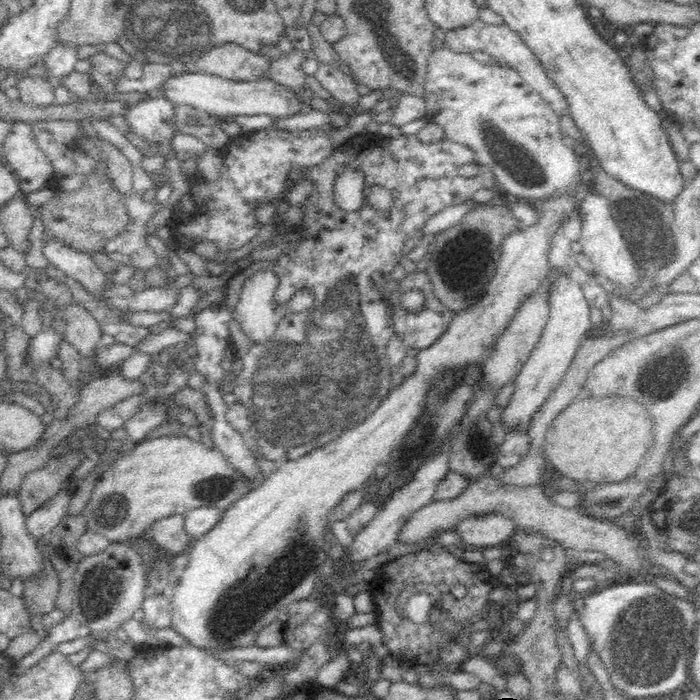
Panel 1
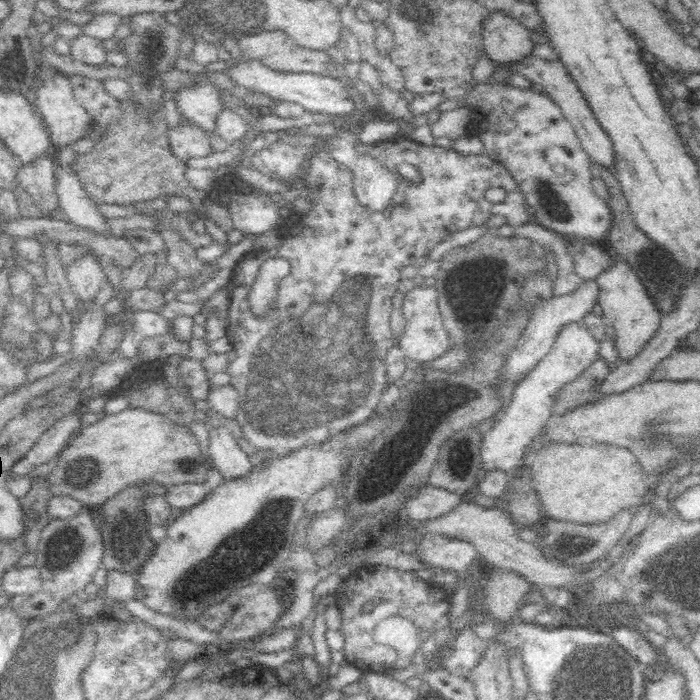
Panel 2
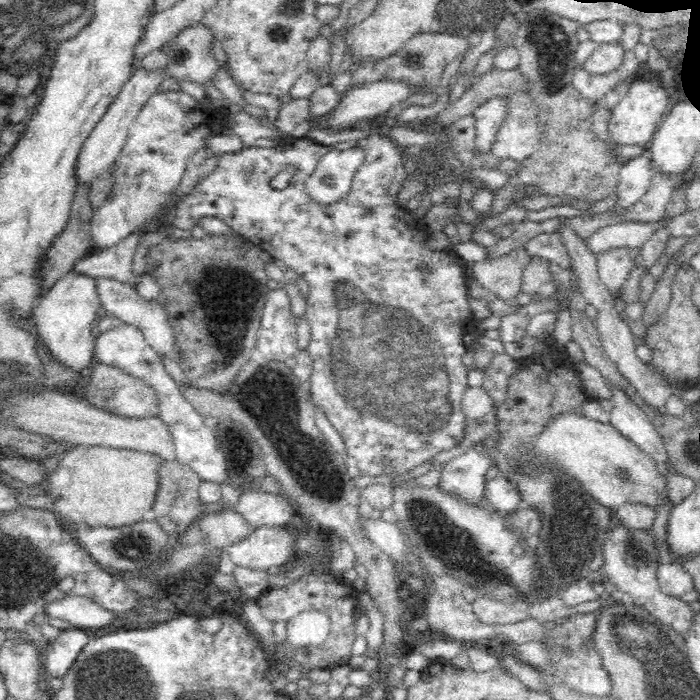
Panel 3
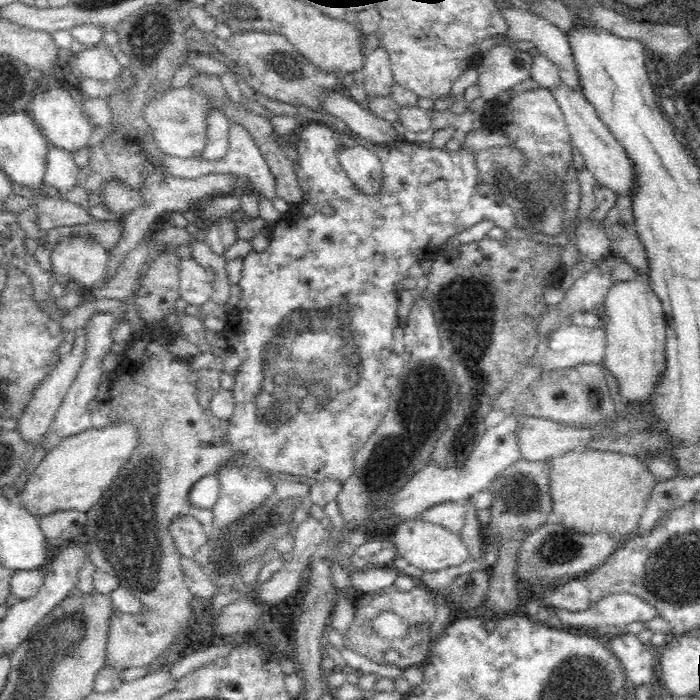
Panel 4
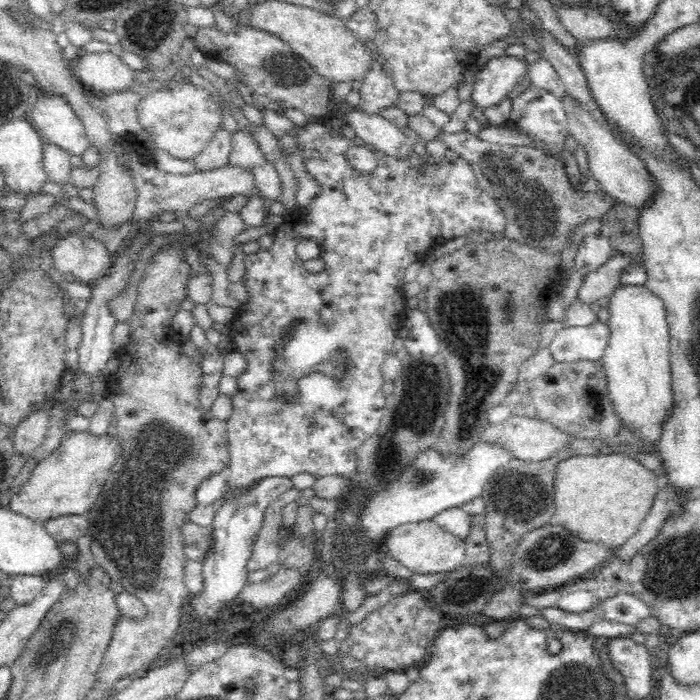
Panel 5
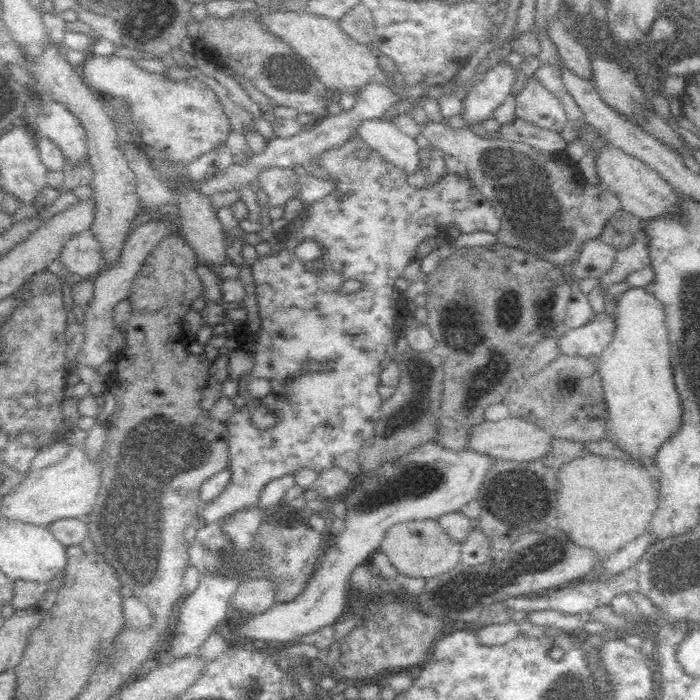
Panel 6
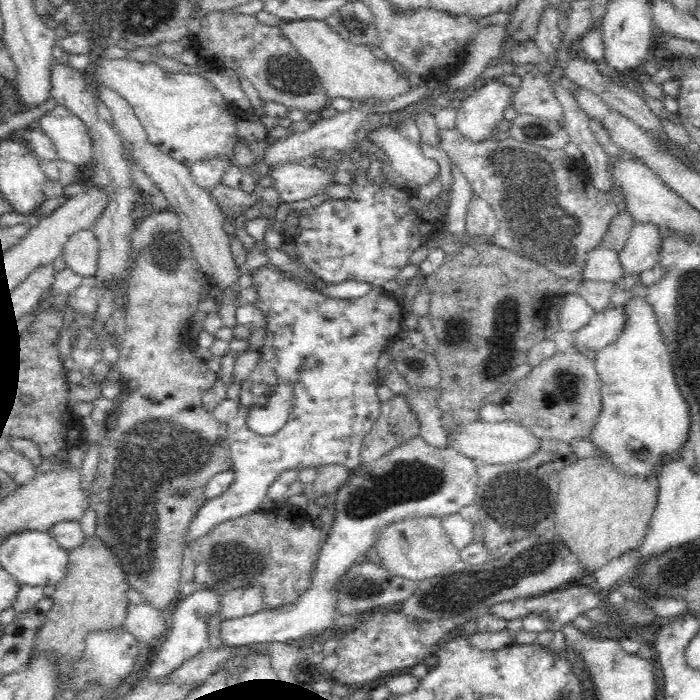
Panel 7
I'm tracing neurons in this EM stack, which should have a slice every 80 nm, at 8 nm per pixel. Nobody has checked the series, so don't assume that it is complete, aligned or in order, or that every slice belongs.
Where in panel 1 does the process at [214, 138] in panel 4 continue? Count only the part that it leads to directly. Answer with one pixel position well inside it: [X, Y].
[154, 119]

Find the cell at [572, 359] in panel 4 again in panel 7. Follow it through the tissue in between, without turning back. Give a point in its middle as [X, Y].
[608, 325]

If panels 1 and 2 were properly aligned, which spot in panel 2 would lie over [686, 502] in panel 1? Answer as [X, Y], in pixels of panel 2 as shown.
[657, 555]

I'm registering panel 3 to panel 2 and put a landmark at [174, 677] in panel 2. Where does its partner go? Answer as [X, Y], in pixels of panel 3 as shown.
[525, 677]

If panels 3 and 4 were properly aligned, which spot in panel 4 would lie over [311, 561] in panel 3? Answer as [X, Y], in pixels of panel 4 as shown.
[388, 561]

